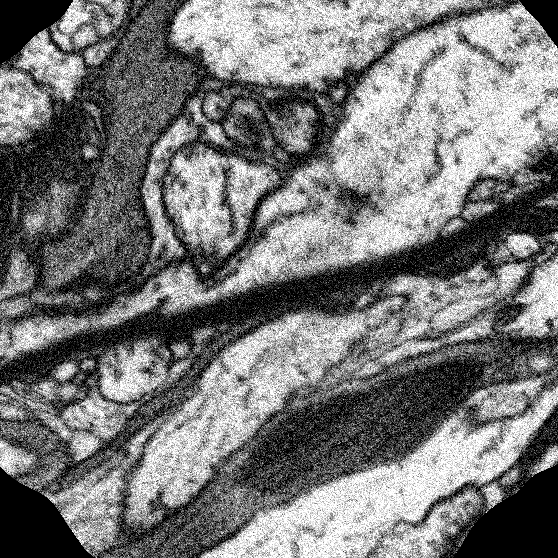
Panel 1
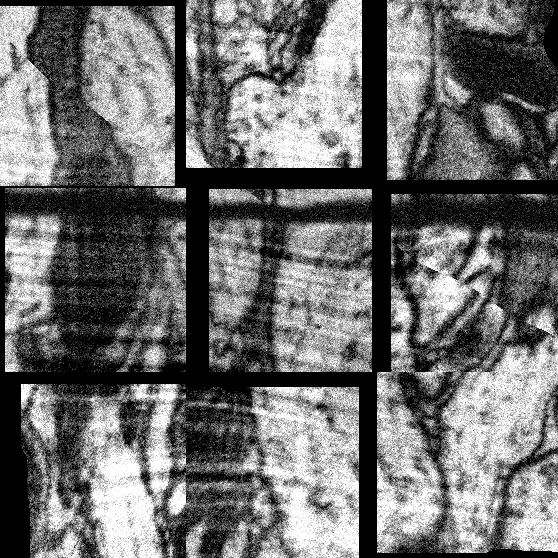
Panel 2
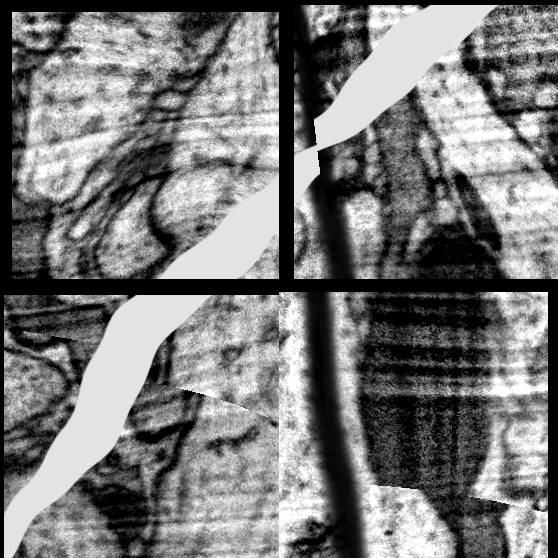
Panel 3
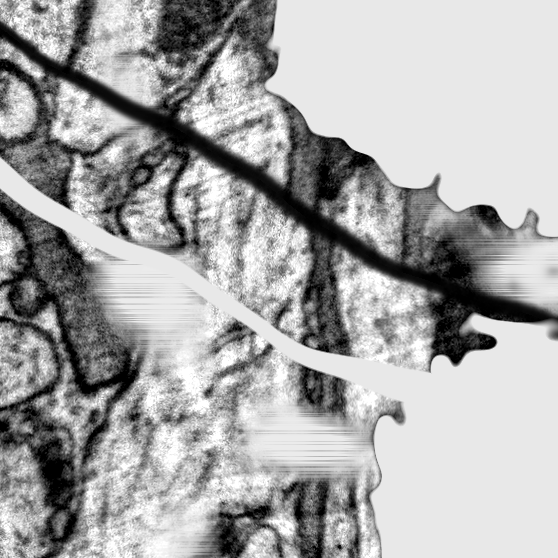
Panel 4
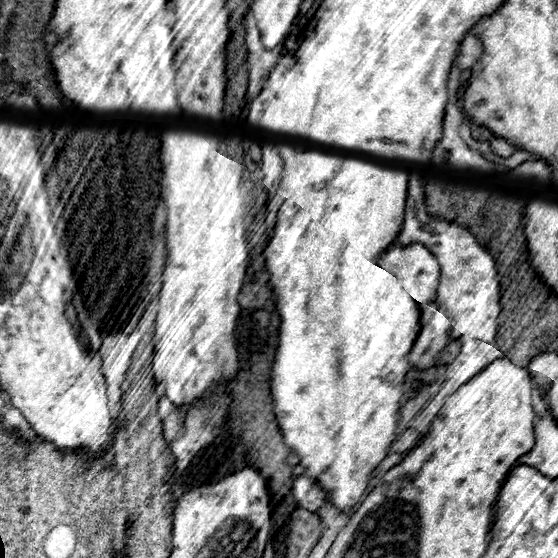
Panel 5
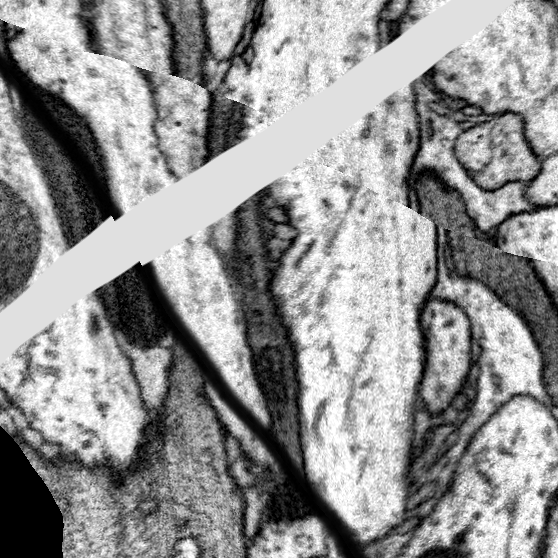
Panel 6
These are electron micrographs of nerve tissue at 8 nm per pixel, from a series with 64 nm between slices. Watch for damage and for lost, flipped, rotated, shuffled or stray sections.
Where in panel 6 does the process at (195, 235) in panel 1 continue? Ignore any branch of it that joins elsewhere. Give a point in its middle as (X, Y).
(445, 327)

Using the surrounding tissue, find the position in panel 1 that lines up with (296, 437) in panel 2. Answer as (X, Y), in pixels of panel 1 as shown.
(410, 208)

